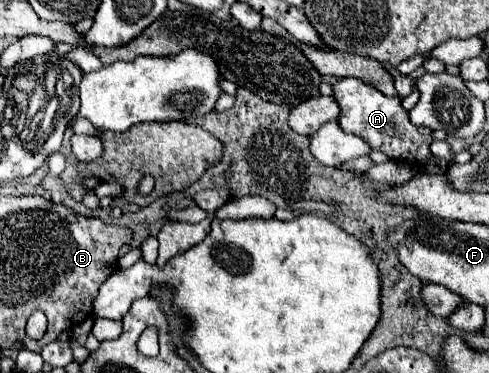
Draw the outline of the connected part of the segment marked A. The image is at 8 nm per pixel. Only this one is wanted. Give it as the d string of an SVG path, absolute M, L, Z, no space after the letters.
M343 78L335 82L333 90L335 90L335 100L341 108L337 122L345 132L361 136L373 150L381 150L391 160L425 164L431 158L431 152L429 152L429 144L433 142L431 130L425 128L423 132L423 128L417 128L411 124L411 120L407 118L407 112L401 108L401 98L387 98L373 86L355 78Z

